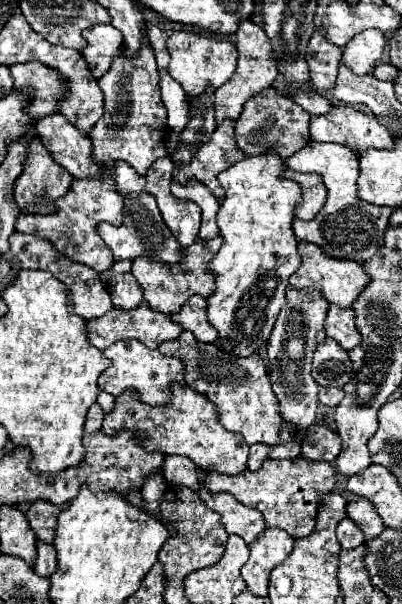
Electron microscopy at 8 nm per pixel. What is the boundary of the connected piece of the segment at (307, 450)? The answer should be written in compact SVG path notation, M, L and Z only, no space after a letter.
M313 424L311 426L315 430L315 434L311 434L307 438L307 442L301 444L301 458L303 460L325 460L325 462L333 462L337 458L337 446L339 446L339 438L337 434L327 428L327 426L321 426L321 424Z

